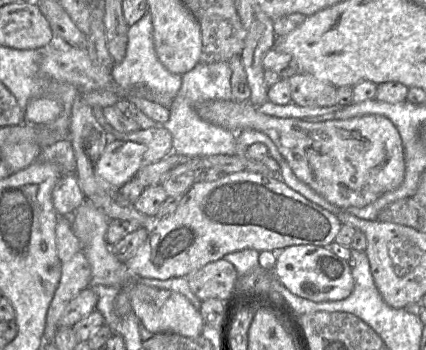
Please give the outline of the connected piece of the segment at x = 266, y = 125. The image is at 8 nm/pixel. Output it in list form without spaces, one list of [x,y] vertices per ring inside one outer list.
[[[211,100],[197,104],[195,109],[203,120],[226,130],[238,133],[253,129],[265,133],[301,182],[342,209],[367,206],[398,188],[404,179],[402,139],[393,122],[383,115],[311,123],[263,114],[250,100]]]

